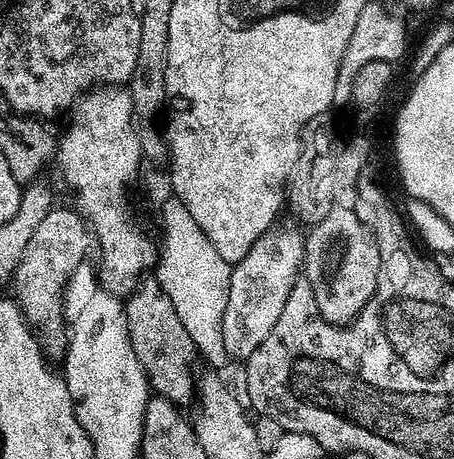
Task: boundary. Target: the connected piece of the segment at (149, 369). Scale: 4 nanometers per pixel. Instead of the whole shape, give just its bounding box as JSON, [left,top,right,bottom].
[124,274,198,406]

